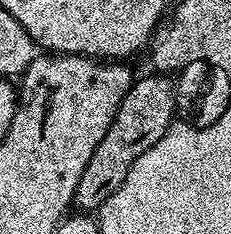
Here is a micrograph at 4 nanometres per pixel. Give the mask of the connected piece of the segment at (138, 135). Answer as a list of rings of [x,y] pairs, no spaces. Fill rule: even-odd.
[[[150,75],[143,77],[132,84],[131,89],[125,95],[121,107],[117,107],[117,115],[113,123],[109,123],[109,131],[105,131],[105,139],[97,143],[97,151],[89,158],[85,171],[77,182],[77,191],[73,202],[74,208],[79,211],[97,211],[121,187],[125,175],[161,139],[167,134],[167,128],[176,120],[177,114],[177,85],[170,76]]]

